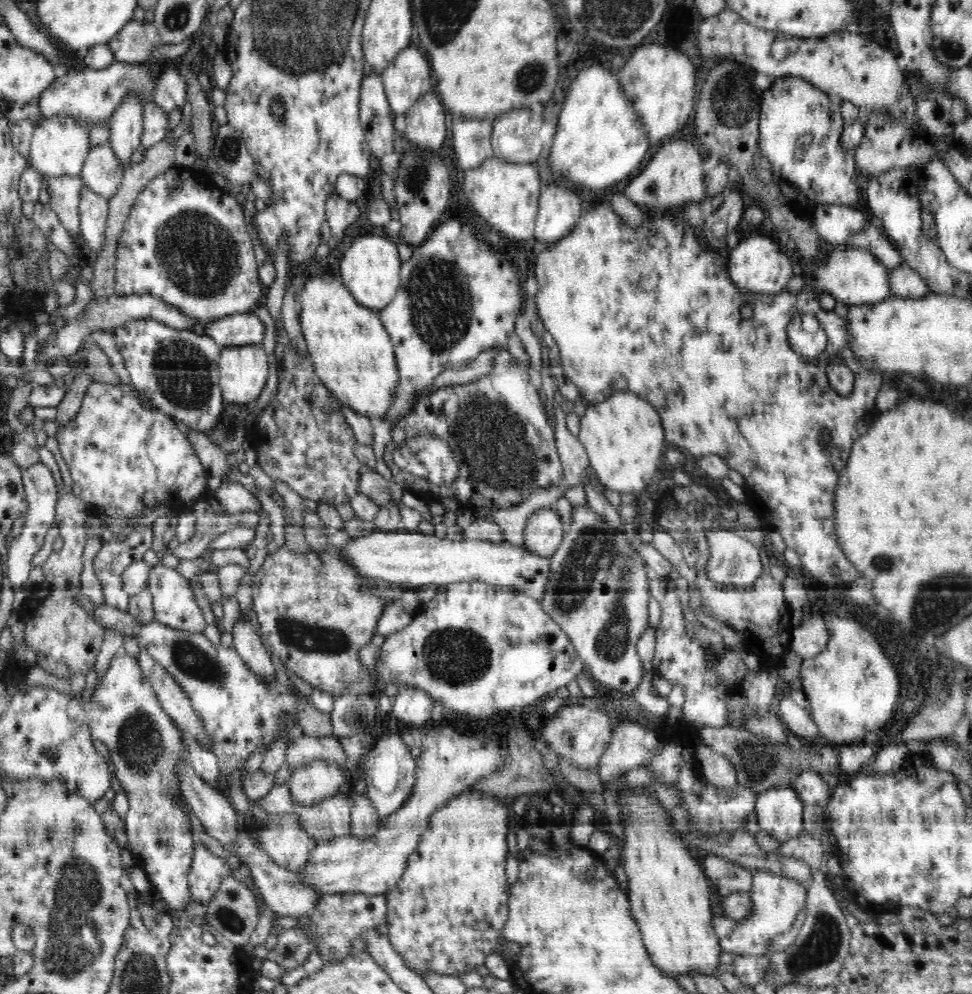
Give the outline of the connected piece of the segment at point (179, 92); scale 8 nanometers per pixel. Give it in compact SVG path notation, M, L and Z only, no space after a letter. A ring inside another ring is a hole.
M174 65L168 66L157 74L151 98L166 111L166 115L176 108L182 110L187 100L186 78Z

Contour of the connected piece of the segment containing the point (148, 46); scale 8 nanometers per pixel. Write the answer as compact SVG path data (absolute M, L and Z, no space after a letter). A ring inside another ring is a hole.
M132 19L112 40L109 40L108 45L114 53L116 62L150 64L152 52L160 48L162 39L153 22Z

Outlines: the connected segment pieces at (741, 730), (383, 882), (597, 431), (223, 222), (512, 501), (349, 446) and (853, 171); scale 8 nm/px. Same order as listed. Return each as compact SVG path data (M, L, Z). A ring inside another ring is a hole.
M728 724L721 727L702 725L697 727L696 735L704 746L722 754L732 763L737 772L738 785L750 788L757 794L771 788L788 787L800 772L806 770L826 776L834 774L836 768L839 768L840 746L823 740L821 736L812 740L798 737L800 746L796 748L792 742L787 742L785 745L772 743L770 739L754 734L743 726L736 728Z
M433 723L423 729L422 733L423 749L416 761L416 778L412 794L406 799L404 806L389 814L384 821L381 821L376 834L359 839L354 835L339 836L330 839L325 843L317 843L314 850L310 852L308 864L300 868L298 873L302 873L303 883L308 888L314 888L321 893L321 896L329 894L362 894L366 896L386 896L392 888L401 880L402 874L406 870L410 854L417 849L421 836L429 827L429 820L433 812L440 808L446 801L454 795L468 790L481 778L487 777L492 772L496 772L502 764L506 763L509 749L503 746L503 742L492 739L482 732L468 733L460 732L450 724Z
M614 392L600 404L588 404L584 416L580 418L580 434L577 438L584 444L590 467L594 470L598 481L604 484L604 487L619 493L637 494L644 491L655 478L658 465L662 462L660 460L662 453L669 447L666 444L666 436L658 412L646 401L646 398L641 398L632 392Z
M172 166L168 170L155 176L144 188L134 201L134 206L124 223L124 228L120 233L117 244L117 259L115 264L116 293L118 296L130 296L137 294L150 293L160 297L166 303L182 311L190 321L194 321L193 328L202 328L216 319L223 316L236 315L238 313L254 312L264 300L266 287L260 284L259 268L254 259L254 246L250 235L246 229L246 220L243 214L243 208L239 202L229 193L226 193L219 185L218 178L215 175L207 174L204 170L195 167L176 167Z
M499 350L494 356L493 368L489 374L473 380L469 383L448 385L430 394L417 402L410 415L398 421L392 428L392 442L384 450L384 462L392 471L395 483L402 487L403 491L410 493L428 492L432 499L451 496L456 499L460 508L506 508L521 503L531 492L550 486L558 486L564 478L562 461L559 459L558 450L555 444L555 432L548 424L545 405L540 401L538 391L528 382L527 372L523 370L522 364L514 359L510 366L507 350ZM420 436L440 436L450 444L459 462L460 473L457 482L450 488L437 486L428 480L419 478L410 472L400 469L394 465L394 450L406 444L412 438Z
M300 345L300 354L294 352L291 346L287 346L282 356L279 384L275 397L270 404L258 416L258 424L253 427L260 436L266 436L266 440L252 440L252 448L257 453L257 463L260 471L266 473L272 481L280 480L292 490L300 494L302 500L326 501L334 506L348 503L359 490L362 465L355 456L356 442L354 432L346 422L340 403L334 400L334 420L332 420L331 393L325 387L319 376L315 373L313 360L309 358L307 345Z
M788 77L784 79L784 82L772 83L772 86L761 93L761 108L759 114L759 140L758 140L758 151L763 158L770 161L770 166L772 166L772 171L777 180L784 180L788 184L800 189L807 198L816 200L817 203L824 204L838 204L848 207L854 207L860 195L858 193L858 182L857 177L859 176L856 168L856 159L854 159L854 149L846 149L842 145L842 132L844 130L844 120L842 119L842 113L840 112L840 104L832 102L825 92L818 90L816 87L812 86L807 80L802 79L802 77Z

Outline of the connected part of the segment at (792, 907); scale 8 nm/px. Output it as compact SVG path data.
M758 869L753 873L751 890L753 903L752 916L738 922L737 928L721 940L721 948L736 955L770 955L769 946L773 940L782 936L793 927L796 917L806 906L807 886L793 880L792 877L778 875L766 869Z

